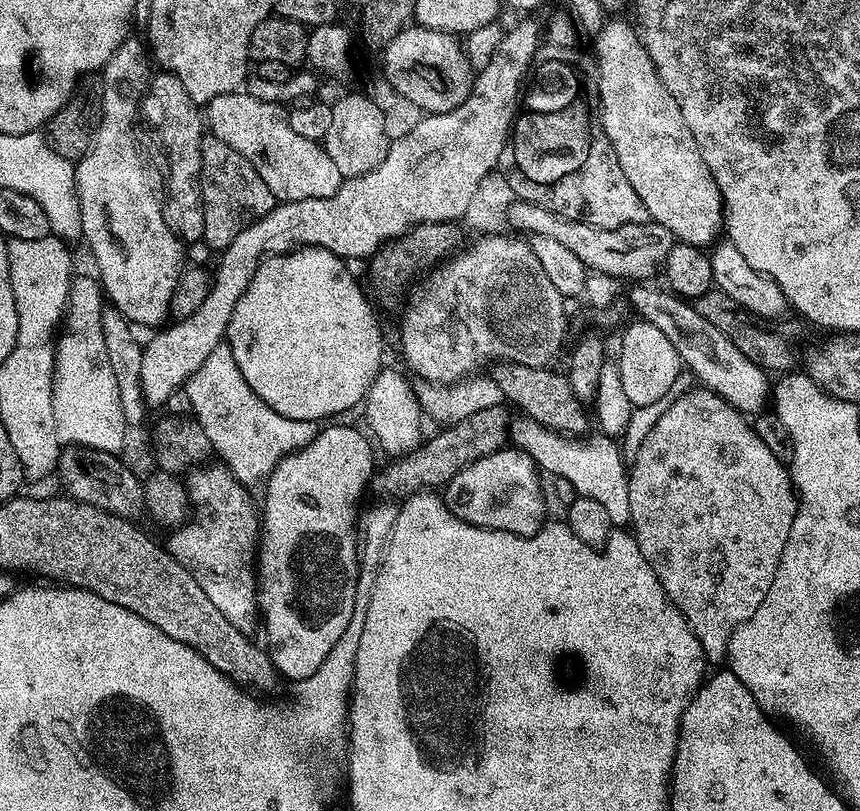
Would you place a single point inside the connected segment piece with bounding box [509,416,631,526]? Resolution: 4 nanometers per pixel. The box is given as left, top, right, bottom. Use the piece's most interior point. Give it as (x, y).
(595, 468)

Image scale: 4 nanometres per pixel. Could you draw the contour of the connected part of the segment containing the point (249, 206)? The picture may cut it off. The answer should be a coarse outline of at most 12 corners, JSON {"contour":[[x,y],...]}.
{"contour":[[217,136],[202,142],[203,243],[223,250],[278,201]]}

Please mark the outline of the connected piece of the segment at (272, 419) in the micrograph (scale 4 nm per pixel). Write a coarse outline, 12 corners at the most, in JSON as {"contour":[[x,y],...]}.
{"contour":[[226,342],[187,380],[191,413],[240,483],[284,450],[282,414]]}

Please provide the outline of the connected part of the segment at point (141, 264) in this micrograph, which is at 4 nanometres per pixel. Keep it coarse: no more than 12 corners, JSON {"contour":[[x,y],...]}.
{"contour":[[125,40],[76,164],[82,240],[133,325],[169,319],[186,248],[136,149],[154,75]]}

